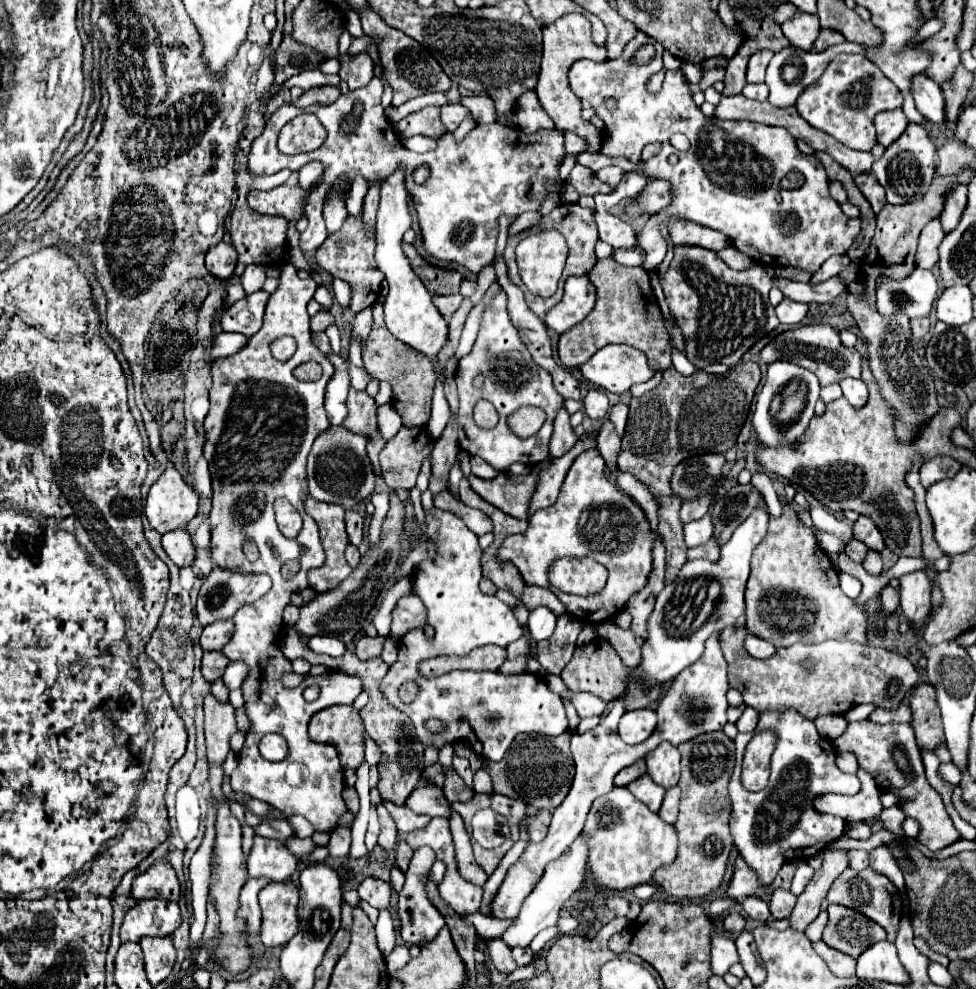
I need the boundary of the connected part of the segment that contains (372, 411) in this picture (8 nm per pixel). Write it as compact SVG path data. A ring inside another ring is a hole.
M350 388L346 406L348 406L348 414L346 414L342 426L346 426L348 430L352 430L354 434L362 434L368 440L366 450L368 450L368 458L372 462L374 474L382 476L378 456L380 456L380 452L382 452L382 448L384 448L386 442L384 442L384 438L378 432L376 404L374 404L374 400L366 392L356 392L356 390Z

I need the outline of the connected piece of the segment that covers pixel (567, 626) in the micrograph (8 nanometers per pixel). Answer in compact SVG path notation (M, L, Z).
M564 614L558 618L554 634L536 644L536 660L540 662L547 674L560 675L564 666L572 659L574 648L576 648L576 638L582 632L582 622L578 618Z

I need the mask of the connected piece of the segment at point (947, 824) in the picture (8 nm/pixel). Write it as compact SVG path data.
M872 720L850 722L846 732L834 740L838 752L852 752L858 764L874 778L880 790L892 792L900 798L898 806L906 816L914 818L920 824L918 842L924 846L948 846L960 838L954 828L942 796L928 784L924 774L924 764L920 750L914 740L914 730L910 724L876 724Z

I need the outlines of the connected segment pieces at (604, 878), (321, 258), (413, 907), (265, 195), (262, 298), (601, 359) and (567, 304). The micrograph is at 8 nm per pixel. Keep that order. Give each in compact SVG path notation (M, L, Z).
M614 786L608 794L598 796L592 802L586 824L582 828L582 834L588 836L588 846L590 846L588 868L594 876L596 892L622 892L622 890L636 888L638 884L646 884L658 868L674 864L674 858L678 852L678 836L676 836L674 826L662 822L662 818L658 814L650 812L624 786Z
M348 218L344 222L344 226L330 234L322 246L318 248L318 264L320 268L324 268L328 274L344 280L350 284L352 288L352 298L350 298L350 310L356 314L364 308L370 308L378 302L380 296L380 284L384 280L384 274L380 270L376 270L376 262L374 262L374 248L376 248L376 240L374 240L374 232L366 234L362 230L362 222L360 218Z
M426 846L426 848L418 848L412 854L410 866L406 870L406 882L404 888L400 890L400 900L398 900L398 914L400 914L400 924L402 924L402 938L408 944L416 944L422 946L422 942L428 942L432 938L436 938L436 934L442 930L444 916L436 910L436 906L430 902L428 894L426 894L426 882L428 882L428 872L432 868L436 860L436 854Z
M294 172L282 186L272 188L268 192L264 190L252 190L248 194L248 204L262 214L278 214L278 216L290 216L298 214L298 206L304 200L308 190L302 190L298 186L298 174Z
M264 290L248 294L244 300L226 310L226 314L222 316L222 328L226 332L240 332L244 336L254 336L262 326L262 316L268 298L270 296Z
M608 344L594 354L594 384L608 390L608 392L624 394L635 384L644 383L646 380L650 380L652 376L654 374L650 370L650 366L646 364L646 356L632 346Z
M570 276L564 286L564 298L546 314L546 326L558 334L568 332L590 314L594 296L596 292L588 276Z

